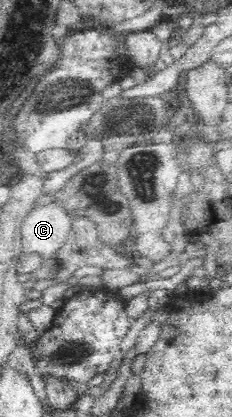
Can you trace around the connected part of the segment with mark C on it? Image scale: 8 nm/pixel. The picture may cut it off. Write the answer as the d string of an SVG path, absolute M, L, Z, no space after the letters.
M59 203L36 205L21 225L23 251L55 259L67 242L73 217Z

